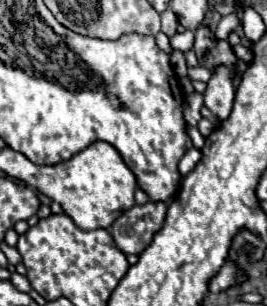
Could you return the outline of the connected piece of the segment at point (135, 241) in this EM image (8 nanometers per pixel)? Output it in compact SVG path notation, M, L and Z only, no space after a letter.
M147 201L145 205L133 205L113 225L111 235L123 253L139 255L163 227L167 213L165 201Z

